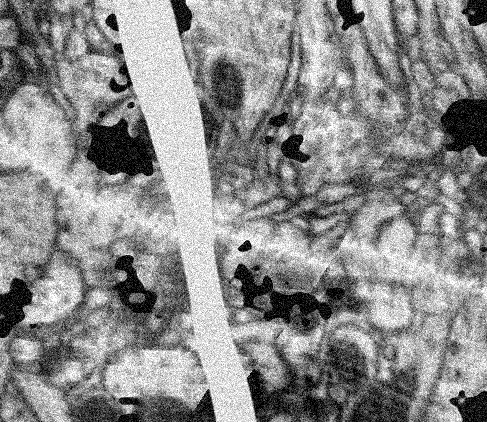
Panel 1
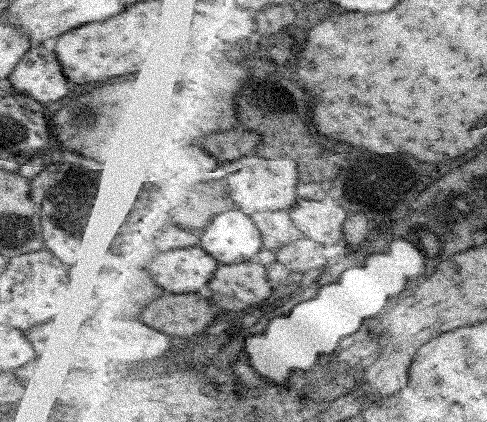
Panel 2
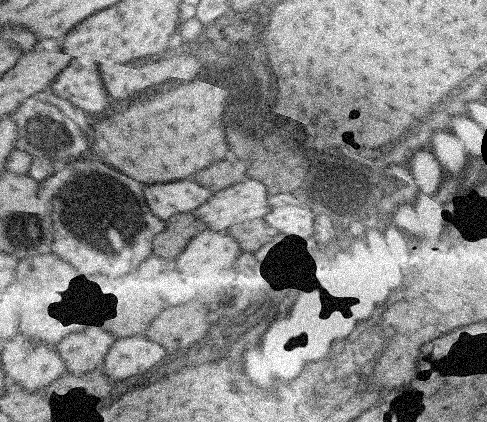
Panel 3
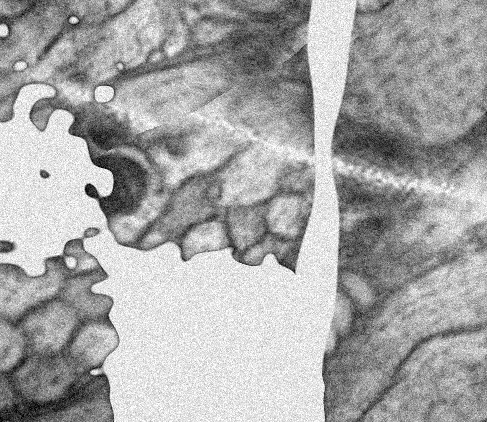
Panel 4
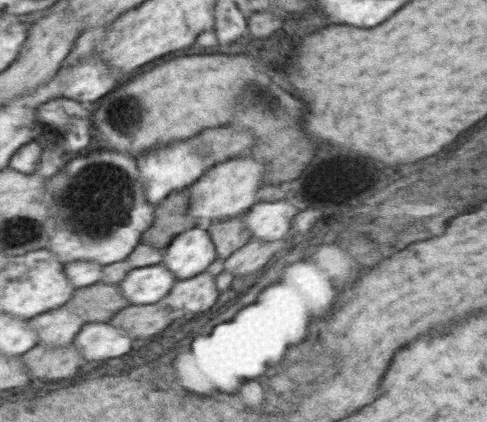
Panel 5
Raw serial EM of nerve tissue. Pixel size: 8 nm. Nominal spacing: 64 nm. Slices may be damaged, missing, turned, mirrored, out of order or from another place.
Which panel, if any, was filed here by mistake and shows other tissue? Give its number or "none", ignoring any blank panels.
1

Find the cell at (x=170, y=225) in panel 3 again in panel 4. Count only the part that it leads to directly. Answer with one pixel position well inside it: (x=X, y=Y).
(x=190, y=205)

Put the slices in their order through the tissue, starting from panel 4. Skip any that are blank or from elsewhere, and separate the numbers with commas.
4, 5, 2, 3

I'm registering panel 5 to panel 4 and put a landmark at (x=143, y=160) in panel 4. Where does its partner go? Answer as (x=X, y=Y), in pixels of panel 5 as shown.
(x=133, y=168)

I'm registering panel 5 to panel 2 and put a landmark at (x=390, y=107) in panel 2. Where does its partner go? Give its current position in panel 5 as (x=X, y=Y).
(x=378, y=117)

